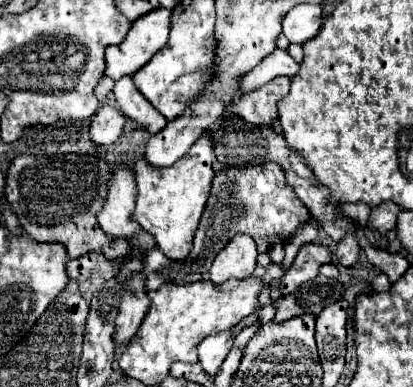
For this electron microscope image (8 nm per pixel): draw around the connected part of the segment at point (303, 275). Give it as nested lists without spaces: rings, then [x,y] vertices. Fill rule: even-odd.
[[[313,241],[313,243],[303,245],[291,265],[291,271],[281,279],[279,291],[283,295],[293,293],[303,283],[313,281],[313,277],[317,277],[317,273],[319,273],[319,267],[325,263],[331,263],[331,261],[333,261],[333,255],[331,255],[329,247],[325,247],[323,243]]]

